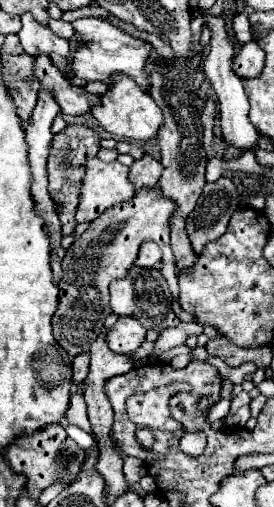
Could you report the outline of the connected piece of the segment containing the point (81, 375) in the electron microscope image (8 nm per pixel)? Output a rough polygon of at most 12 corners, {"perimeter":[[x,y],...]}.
{"perimeter":[[86,352],[72,360],[72,382],[84,382],[90,356]]}

